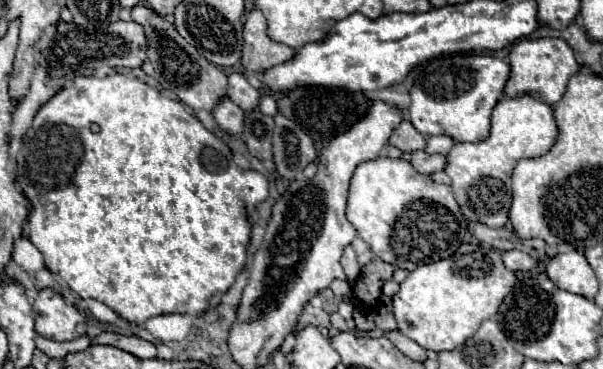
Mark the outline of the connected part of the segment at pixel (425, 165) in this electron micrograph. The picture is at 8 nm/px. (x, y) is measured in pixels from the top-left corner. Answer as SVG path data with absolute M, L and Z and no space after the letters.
M416 150L412 152L412 166L422 172L422 174L434 174L434 172L440 172L444 170L446 166L446 156L442 154L428 154L424 150Z

